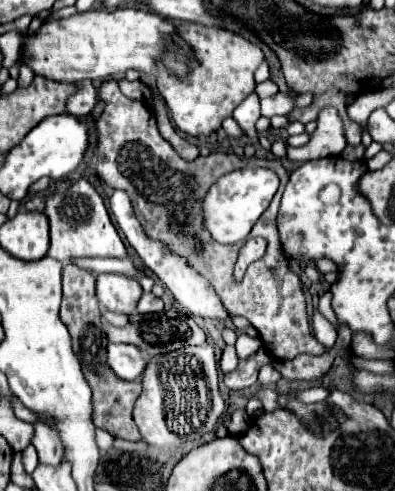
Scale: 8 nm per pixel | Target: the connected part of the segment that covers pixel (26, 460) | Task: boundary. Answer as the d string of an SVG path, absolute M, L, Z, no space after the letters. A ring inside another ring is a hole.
M27 446L25 450L21 450L21 462L23 462L25 470L31 474L33 468L39 464L39 460L37 460L37 452L35 452L33 446Z

